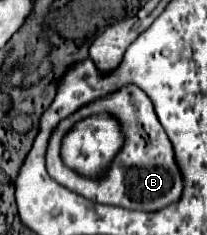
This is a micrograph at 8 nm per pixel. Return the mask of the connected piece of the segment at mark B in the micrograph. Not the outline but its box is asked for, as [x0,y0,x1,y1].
[47,87,183,211]

